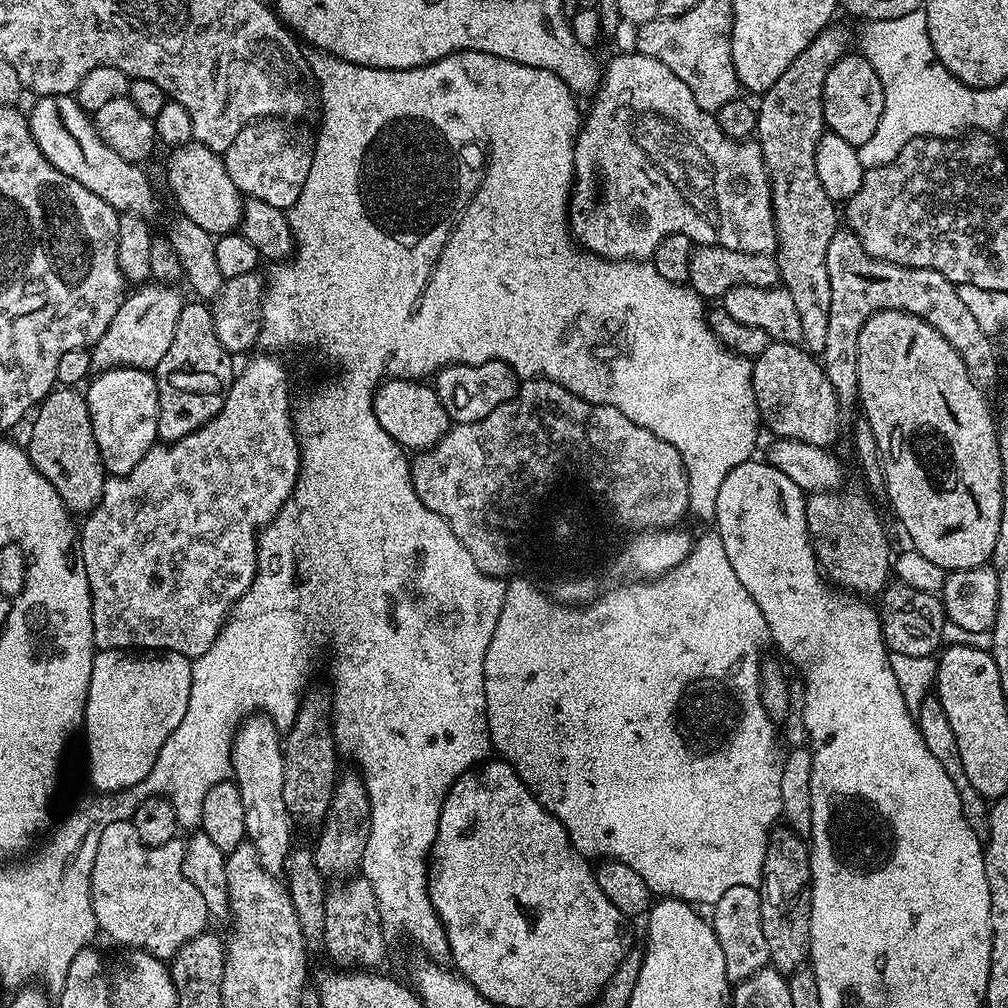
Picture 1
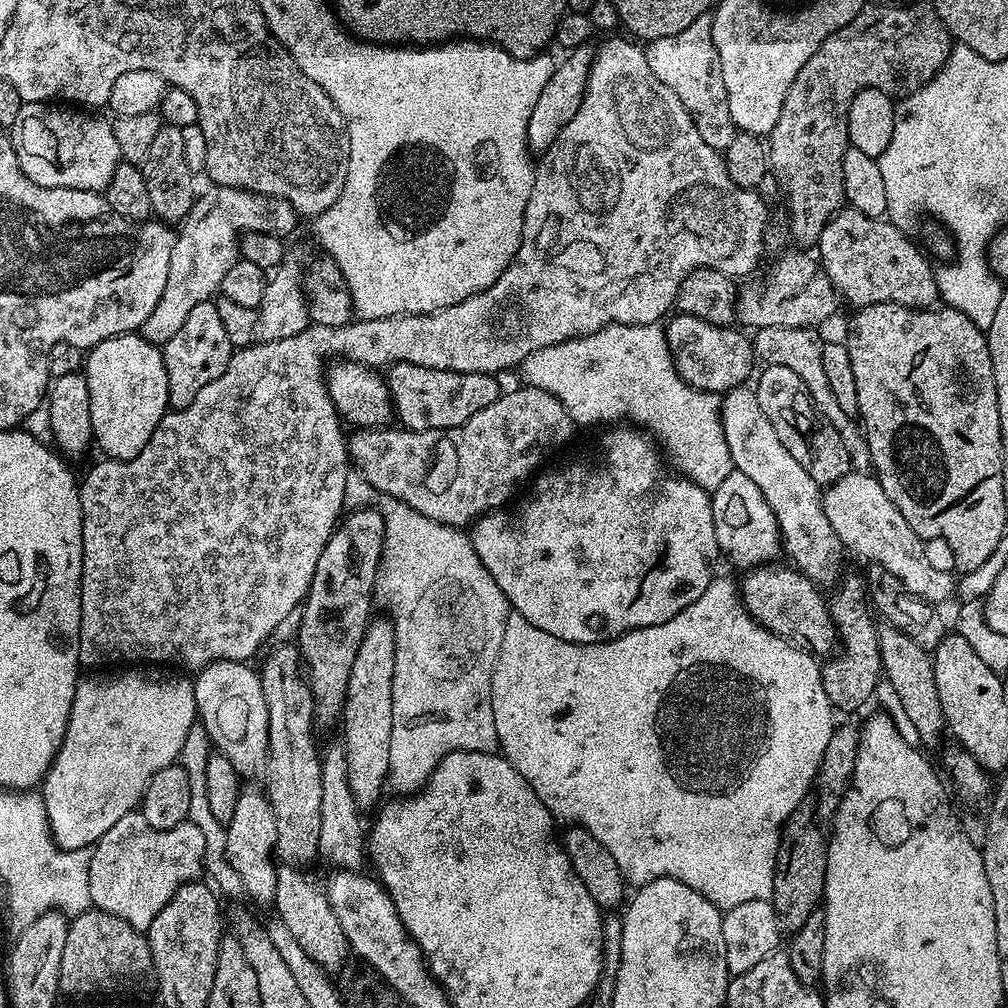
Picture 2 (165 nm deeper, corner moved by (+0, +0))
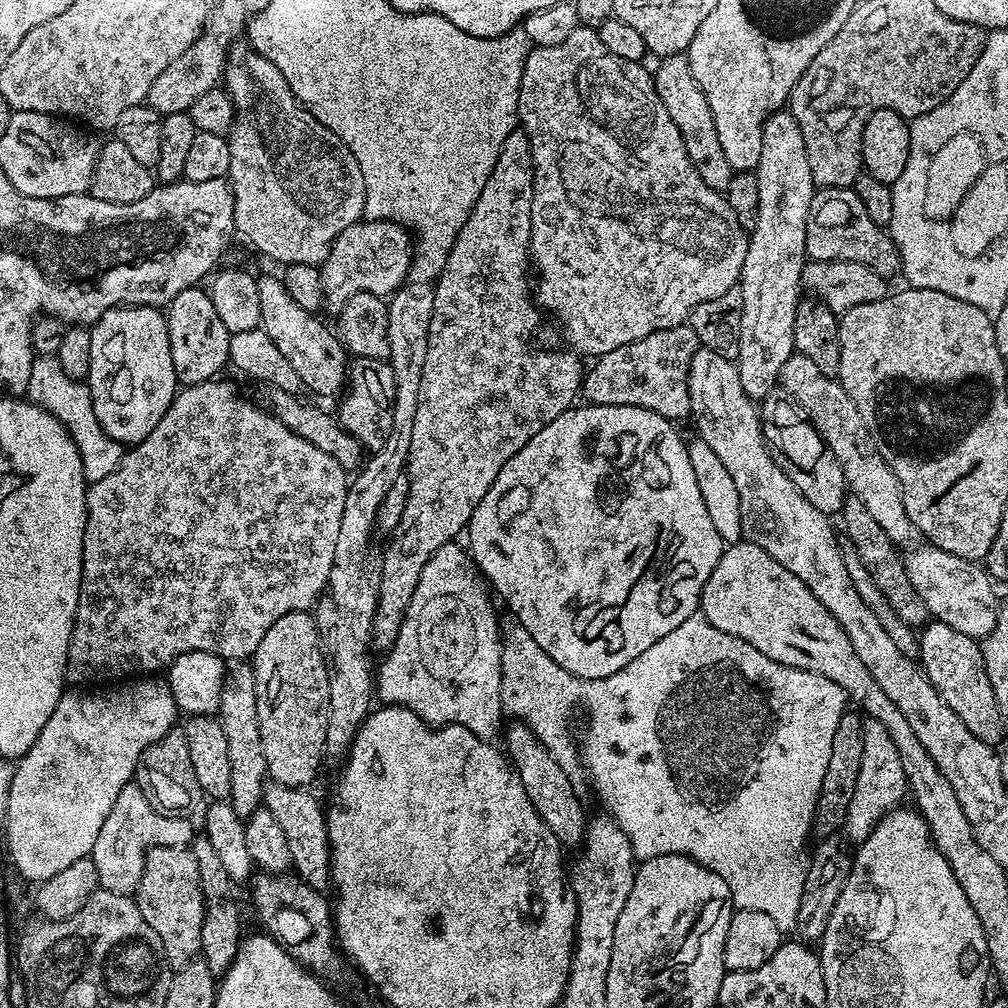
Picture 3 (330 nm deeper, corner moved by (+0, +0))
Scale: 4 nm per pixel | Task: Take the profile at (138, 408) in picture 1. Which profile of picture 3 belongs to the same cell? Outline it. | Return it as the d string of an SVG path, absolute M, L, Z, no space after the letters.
M125 304L119 308L106 310L102 318L91 325L90 331L90 370L86 383L90 390L94 418L122 446L141 444L142 441L162 422L162 414L170 410L178 391L178 381L174 370L174 358L170 358L170 338L168 318L160 308L141 304Z

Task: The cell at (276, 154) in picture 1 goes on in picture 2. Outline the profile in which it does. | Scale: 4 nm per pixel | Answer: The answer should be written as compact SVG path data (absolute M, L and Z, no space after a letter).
M208 186L204 193L201 191L195 197L188 215L178 224L174 250L170 250L170 268L166 274L166 288L162 290L162 296L158 298L154 312L150 314L150 318L146 318L142 335L151 344L163 346L166 342L170 342L170 338L174 338L174 334L178 334L182 322L186 322L194 306L212 300L219 293L222 278L226 278L226 270L230 270L230 266L234 266L240 256L238 241L243 233L265 232L271 236L288 238L288 235L295 230L296 223L298 223L297 214L290 206L290 202L285 200L257 192L247 192L245 188Z

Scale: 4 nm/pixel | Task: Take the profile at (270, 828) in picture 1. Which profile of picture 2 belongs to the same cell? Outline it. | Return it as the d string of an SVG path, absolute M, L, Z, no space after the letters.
M219 660L199 669L192 680L194 702L199 723L203 724L211 747L230 758L241 777L263 769L268 761L268 711L266 694L262 694L260 673L242 660Z

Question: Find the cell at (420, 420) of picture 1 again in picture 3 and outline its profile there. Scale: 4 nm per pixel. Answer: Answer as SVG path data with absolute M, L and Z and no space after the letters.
M261 275L256 286L261 303L260 327L270 334L270 342L278 346L282 358L287 358L290 366L294 366L301 385L320 396L339 397L350 372L350 356L339 336L319 320L319 315L302 310L302 306L290 298L283 279Z

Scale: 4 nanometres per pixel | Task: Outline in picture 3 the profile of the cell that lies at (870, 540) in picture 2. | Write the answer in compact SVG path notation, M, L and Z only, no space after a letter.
M913 547L911 549L913 552L910 554L907 553L904 565L910 577L911 585L921 595L923 602L927 606L929 615L939 623L945 624L946 626L954 626L954 630L958 630L967 636L973 638L988 636L990 630L994 630L996 609L998 607L998 595L996 596L995 590L992 589L994 587L992 577L988 575L987 571L977 561L958 558L941 548L923 547Z

